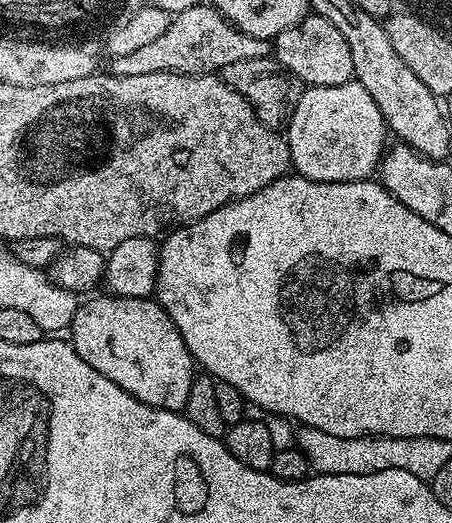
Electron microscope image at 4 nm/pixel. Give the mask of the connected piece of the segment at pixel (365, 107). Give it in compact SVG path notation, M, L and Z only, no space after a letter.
M356 80L347 84L339 84L338 86L310 86L302 89L301 95L299 96L299 104L295 104L295 112L291 116L287 127L289 160L292 169L300 177L310 178L316 182L363 182L372 179L378 173L383 161L383 155L387 149L387 141L385 142L385 138L387 139L387 127L383 116L379 112L379 108L375 104L375 100L371 100L371 92L367 92L367 88L363 88L363 84L359 84Z

